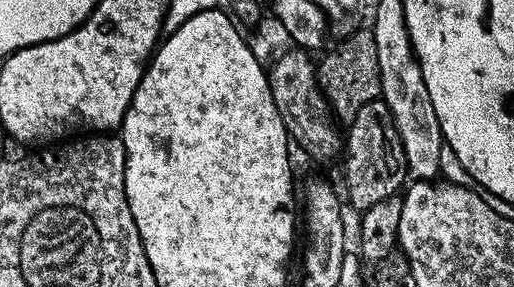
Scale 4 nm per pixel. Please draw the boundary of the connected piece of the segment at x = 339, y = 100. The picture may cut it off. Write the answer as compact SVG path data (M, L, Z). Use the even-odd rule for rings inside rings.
M373 29L358 30L346 38L331 54L323 53L317 63L318 86L329 103L333 117L339 123L348 124L356 120L356 112L372 100L380 97L380 56L376 56L376 40ZM342 121L342 122L341 122Z

